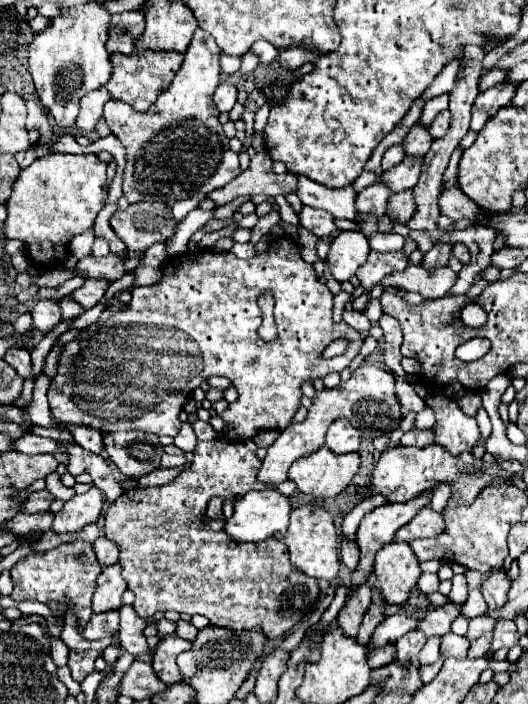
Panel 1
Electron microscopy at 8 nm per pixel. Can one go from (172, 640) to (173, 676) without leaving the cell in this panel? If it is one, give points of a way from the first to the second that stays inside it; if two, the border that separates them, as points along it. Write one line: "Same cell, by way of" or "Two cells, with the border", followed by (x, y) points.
Same cell, by way of (173, 670)

